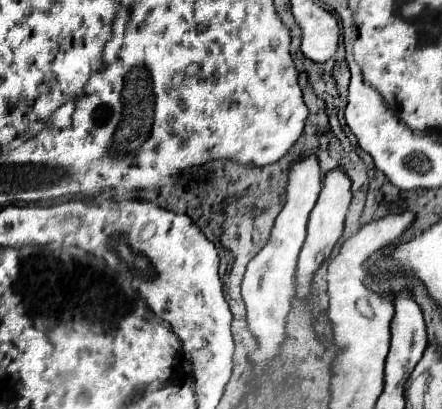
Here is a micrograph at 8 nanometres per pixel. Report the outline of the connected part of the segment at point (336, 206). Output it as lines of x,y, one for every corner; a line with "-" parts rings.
337,167
337,169
329,171
329,173
325,173
319,199
317,199
317,203
315,203
311,215
309,215
307,239
303,243
303,249
299,253
299,263
297,263
297,295
301,299
305,299
309,295
309,285
311,285
313,273
331,255
337,239
341,237
343,221
345,221
345,213
349,209
349,203
351,203
351,179
347,179
345,171

